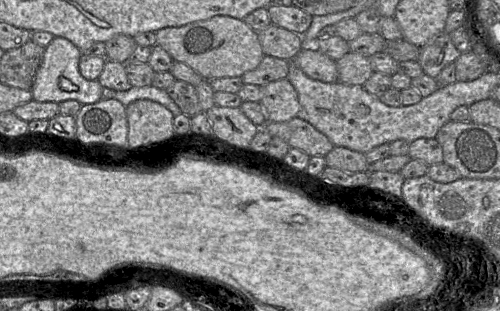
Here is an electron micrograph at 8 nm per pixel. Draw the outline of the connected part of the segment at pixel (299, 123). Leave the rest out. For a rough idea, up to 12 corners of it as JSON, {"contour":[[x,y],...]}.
{"contour":[[299,116],[267,122],[272,137],[310,157],[334,148],[324,134]]}

